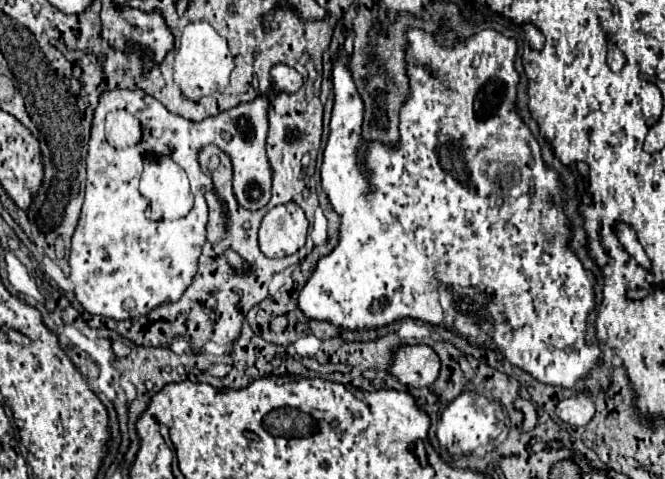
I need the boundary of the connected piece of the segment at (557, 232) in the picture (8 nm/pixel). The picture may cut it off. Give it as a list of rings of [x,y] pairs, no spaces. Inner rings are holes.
[[[346,28],[346,38],[344,44],[336,52],[336,60],[332,60],[332,84],[334,84],[334,108],[332,108],[332,118],[330,118],[330,132],[328,132],[328,142],[324,148],[324,160],[320,168],[320,178],[322,178],[322,190],[326,192],[332,208],[340,216],[340,238],[338,246],[322,256],[310,274],[306,286],[302,288],[298,296],[298,308],[304,312],[306,318],[312,320],[324,320],[334,326],[340,326],[344,330],[372,330],[372,328],[382,328],[392,322],[398,322],[402,318],[412,318],[432,325],[444,324],[444,312],[439,304],[438,281],[444,282],[446,290],[466,288],[466,286],[478,286],[480,292],[486,292],[492,296],[492,302],[500,302],[506,306],[506,320],[495,324],[494,346],[518,368],[534,376],[542,384],[550,386],[562,386],[562,388],[574,388],[578,380],[584,380],[590,376],[592,368],[602,364],[602,350],[598,344],[588,344],[586,342],[586,318],[596,306],[594,298],[594,284],[596,276],[588,272],[580,258],[574,254],[570,248],[570,232],[568,232],[568,218],[564,214],[564,202],[562,202],[562,192],[564,186],[560,182],[560,176],[556,170],[550,170],[540,154],[540,144],[532,136],[530,128],[522,122],[522,116],[518,114],[516,108],[516,86],[520,82],[520,76],[514,68],[514,60],[518,54],[518,44],[514,38],[506,38],[504,34],[496,30],[480,30],[478,34],[470,38],[456,38],[452,48],[446,48],[436,42],[434,34],[426,34],[422,28],[408,28],[406,30],[408,46],[406,46],[406,74],[410,80],[410,94],[400,106],[400,140],[398,146],[388,146],[378,140],[364,140],[362,138],[362,118],[364,118],[364,102],[360,94],[356,92],[356,84],[352,80],[352,72],[348,70],[348,58],[352,56],[352,40],[354,40],[354,30]],[[420,64],[432,64],[432,68],[440,68],[448,80],[452,80],[452,92],[444,92]]]

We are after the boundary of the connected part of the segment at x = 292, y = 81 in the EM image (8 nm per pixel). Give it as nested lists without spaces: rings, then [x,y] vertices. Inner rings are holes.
[[[276,64],[270,70],[270,76],[272,76],[270,92],[298,92],[302,86],[302,76],[286,64]]]

